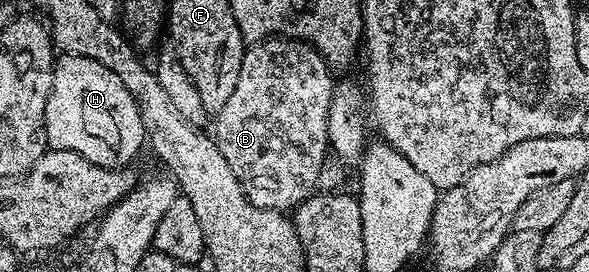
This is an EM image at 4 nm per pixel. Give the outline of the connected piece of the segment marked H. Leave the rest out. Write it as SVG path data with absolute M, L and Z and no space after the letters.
M65 54L56 59L53 88L45 113L45 131L52 149L73 150L79 156L98 164L129 164L125 162L131 161L140 152L141 146L143 150L142 135L145 133L139 108L123 80L119 80L119 76L111 72L111 68L103 68L103 64L95 60L74 54Z

